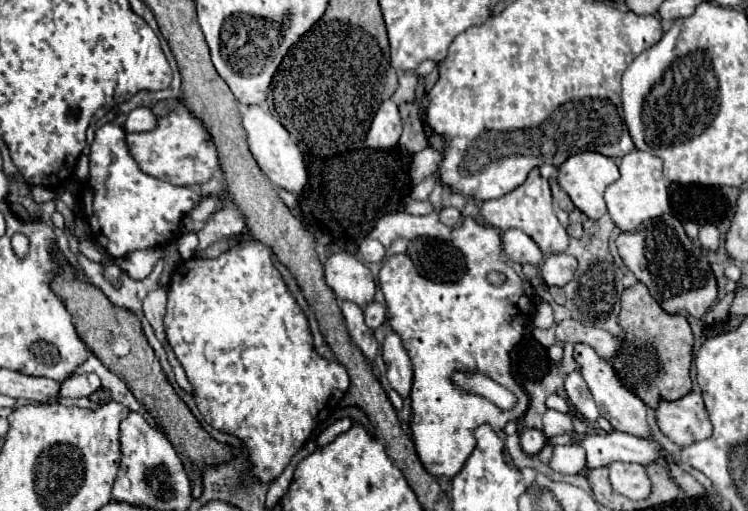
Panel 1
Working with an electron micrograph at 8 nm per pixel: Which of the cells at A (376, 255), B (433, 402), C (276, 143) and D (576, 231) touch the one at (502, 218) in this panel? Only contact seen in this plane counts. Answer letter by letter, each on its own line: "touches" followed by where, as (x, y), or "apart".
A: apart
B: touches (493, 226)
C: apart
D: touches (567, 232)

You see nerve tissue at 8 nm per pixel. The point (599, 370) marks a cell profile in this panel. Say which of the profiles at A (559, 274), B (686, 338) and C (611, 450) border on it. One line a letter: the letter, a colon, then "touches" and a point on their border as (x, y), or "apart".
A: apart
B: touches (626, 386)
C: touches (634, 435)

